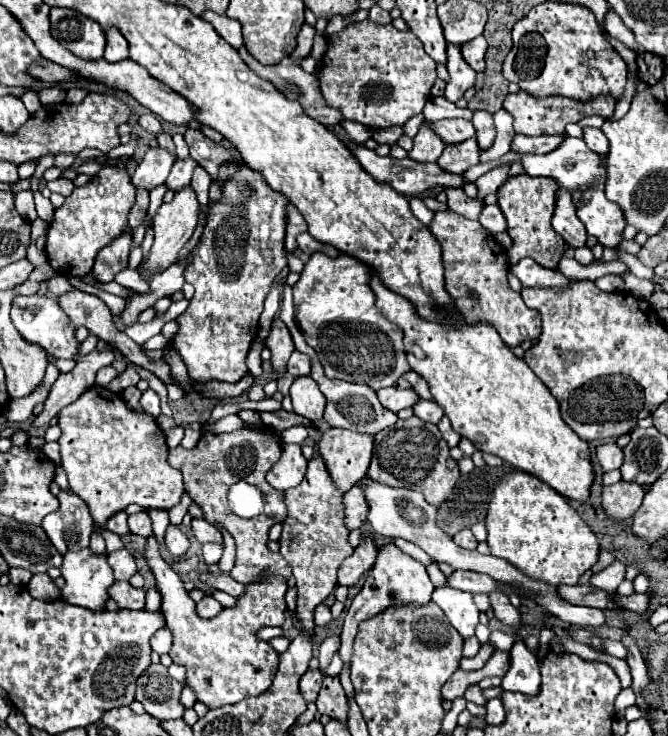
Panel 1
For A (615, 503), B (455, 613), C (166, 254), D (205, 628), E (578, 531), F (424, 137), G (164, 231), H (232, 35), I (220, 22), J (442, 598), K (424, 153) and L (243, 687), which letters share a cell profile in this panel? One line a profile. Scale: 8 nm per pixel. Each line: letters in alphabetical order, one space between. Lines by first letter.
A
B J
C G
D L
E
F K
H I

